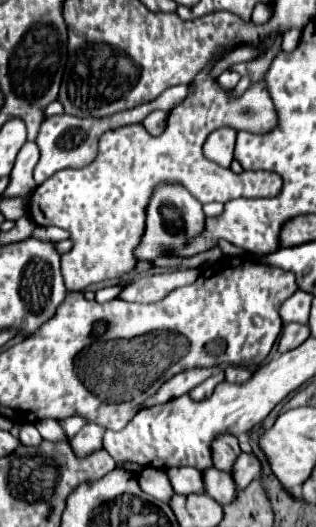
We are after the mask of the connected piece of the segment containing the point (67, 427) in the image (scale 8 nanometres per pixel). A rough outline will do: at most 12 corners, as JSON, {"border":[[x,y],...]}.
{"border":[[83,418],[61,420],[71,438],[87,424]]}

